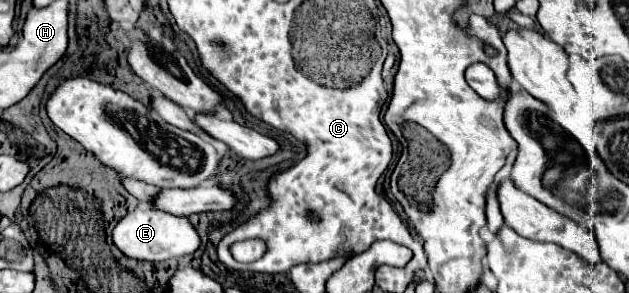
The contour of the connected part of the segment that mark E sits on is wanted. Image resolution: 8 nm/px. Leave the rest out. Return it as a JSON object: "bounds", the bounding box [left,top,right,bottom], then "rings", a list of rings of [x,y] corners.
{"bounds":[112,210,200,262],"rings":[[[134,210],[128,212],[112,230],[112,240],[116,248],[134,260],[148,260],[148,262],[162,262],[168,258],[182,258],[192,254],[200,246],[200,238],[194,226],[184,216],[172,216],[158,210]]]}

